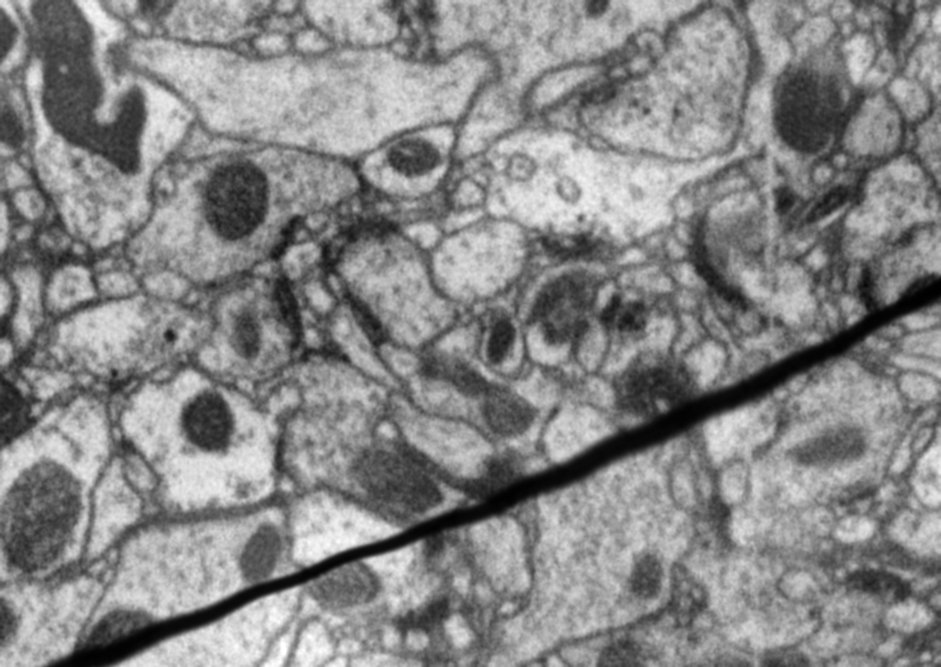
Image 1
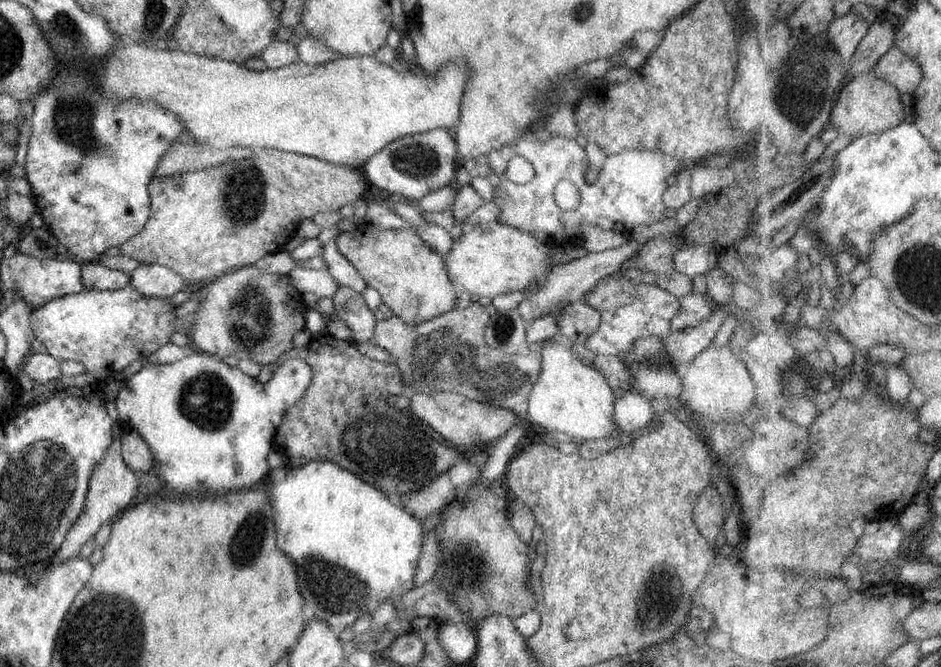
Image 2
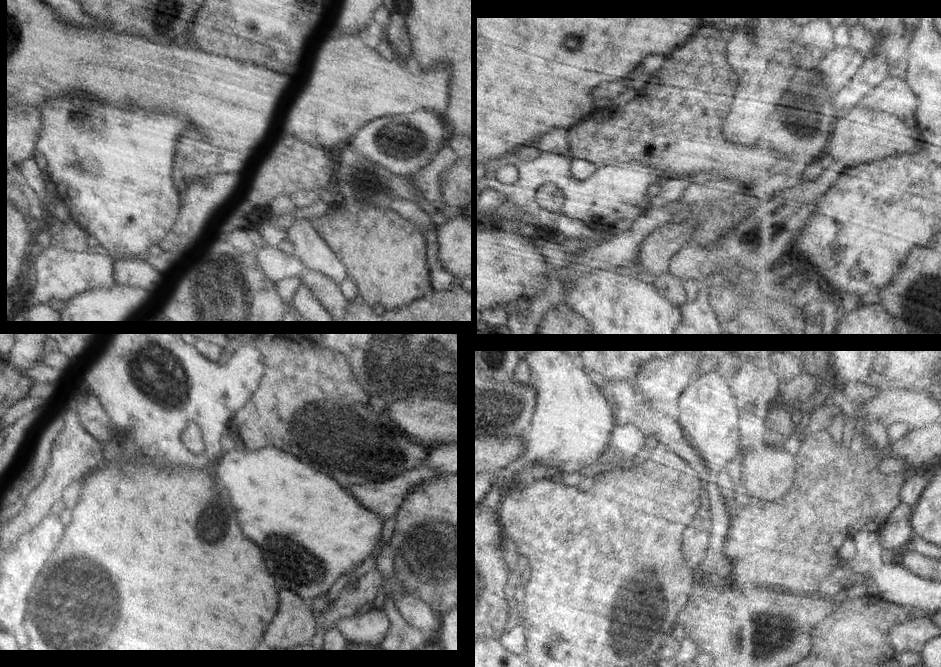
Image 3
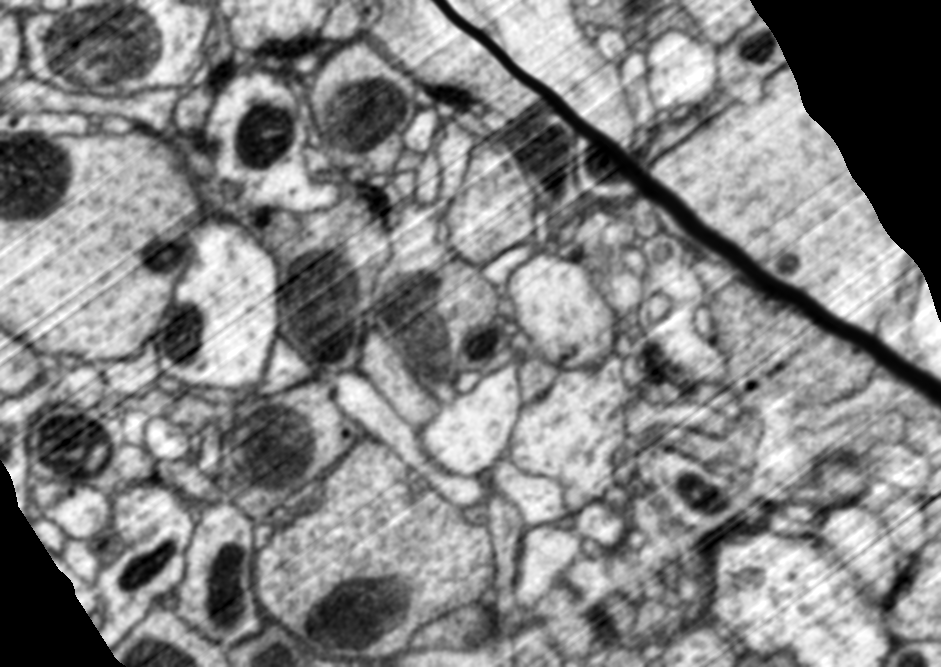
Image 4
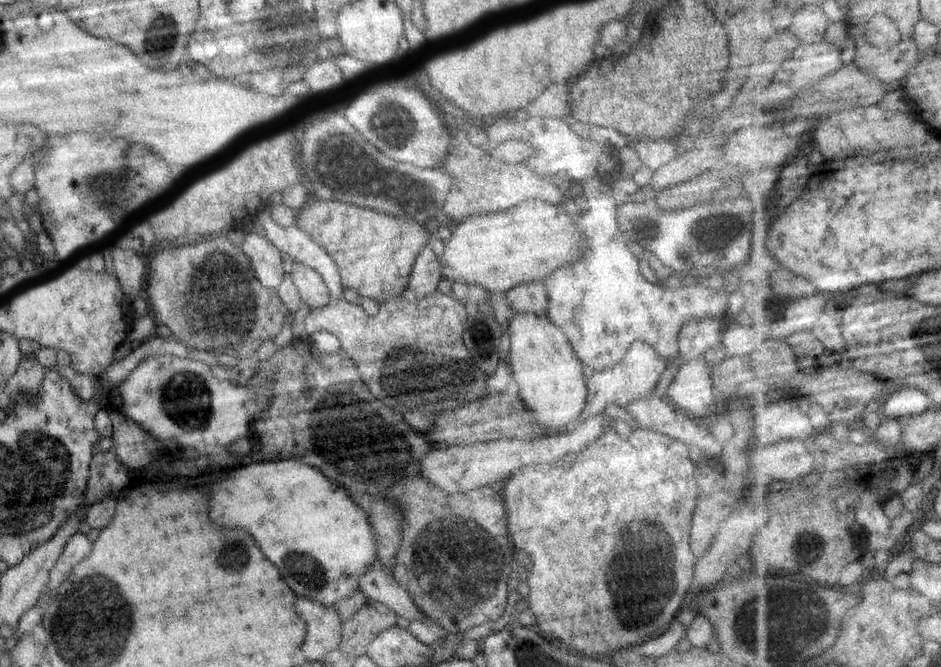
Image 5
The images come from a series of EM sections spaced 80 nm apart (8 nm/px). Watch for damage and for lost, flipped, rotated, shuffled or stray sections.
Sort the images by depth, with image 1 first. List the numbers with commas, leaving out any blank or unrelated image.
1, 2, 3, 4, 5

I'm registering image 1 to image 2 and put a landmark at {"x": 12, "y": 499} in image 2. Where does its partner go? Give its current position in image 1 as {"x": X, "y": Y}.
{"x": 19, "y": 515}

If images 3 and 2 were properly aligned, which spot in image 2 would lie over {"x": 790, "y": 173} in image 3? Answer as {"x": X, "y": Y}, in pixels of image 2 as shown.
{"x": 789, "y": 154}

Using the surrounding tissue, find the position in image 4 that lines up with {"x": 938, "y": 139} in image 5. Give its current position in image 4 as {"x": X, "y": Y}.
{"x": 892, "y": 616}

